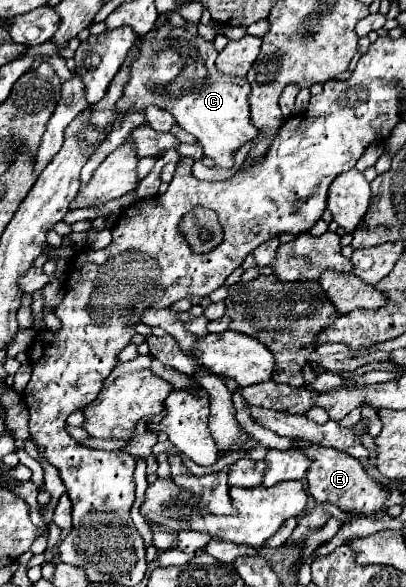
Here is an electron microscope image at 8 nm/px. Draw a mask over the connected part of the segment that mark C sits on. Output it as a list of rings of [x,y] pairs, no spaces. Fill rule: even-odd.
[[[169,22],[165,30],[149,30],[145,36],[141,36],[141,58],[133,62],[133,74],[129,74],[125,98],[117,102],[121,118],[117,118],[117,122],[105,130],[105,136],[115,128],[121,128],[129,114],[145,114],[149,106],[159,106],[169,110],[177,124],[199,140],[203,152],[213,158],[215,166],[231,168],[231,154],[243,142],[253,140],[257,136],[257,128],[249,118],[249,82],[245,78],[233,80],[231,76],[219,74],[215,68],[217,56],[219,52],[215,50],[213,42],[207,42],[201,34],[187,32],[187,28]],[[199,66],[205,68],[205,76],[199,76]]]

